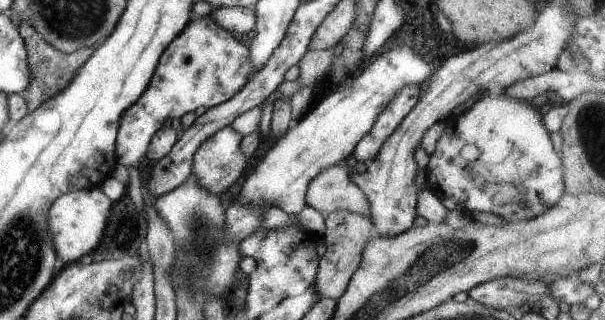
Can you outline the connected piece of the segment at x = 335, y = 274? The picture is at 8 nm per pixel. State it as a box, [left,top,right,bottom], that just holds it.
[312,209,372,300]

